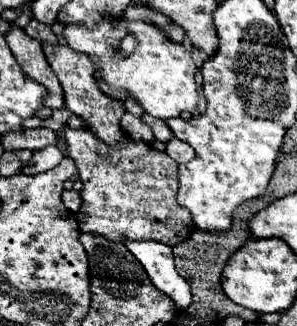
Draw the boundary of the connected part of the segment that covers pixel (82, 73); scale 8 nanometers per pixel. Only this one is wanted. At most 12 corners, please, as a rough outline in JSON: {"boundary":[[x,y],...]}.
{"boundary":[[42,44],[66,106],[106,144],[124,134],[120,100],[106,96],[94,60]]}

